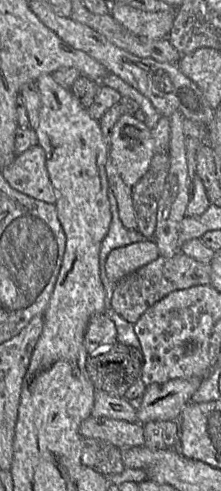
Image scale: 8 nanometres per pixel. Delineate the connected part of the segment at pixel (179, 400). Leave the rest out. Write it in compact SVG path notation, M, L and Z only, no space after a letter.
M173 379L146 387L137 410L138 423L178 421L183 407L191 401L204 379Z

